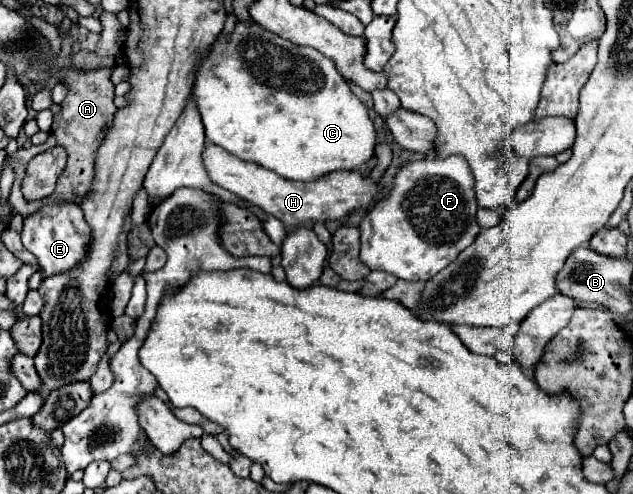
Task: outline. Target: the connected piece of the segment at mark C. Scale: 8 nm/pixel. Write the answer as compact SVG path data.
M236 23L230 37L218 37L210 55L200 63L194 97L206 127L206 139L244 161L254 161L286 179L316 181L334 171L356 169L374 157L376 129L366 105L350 91L346 79L326 57L266 33L258 25Z

